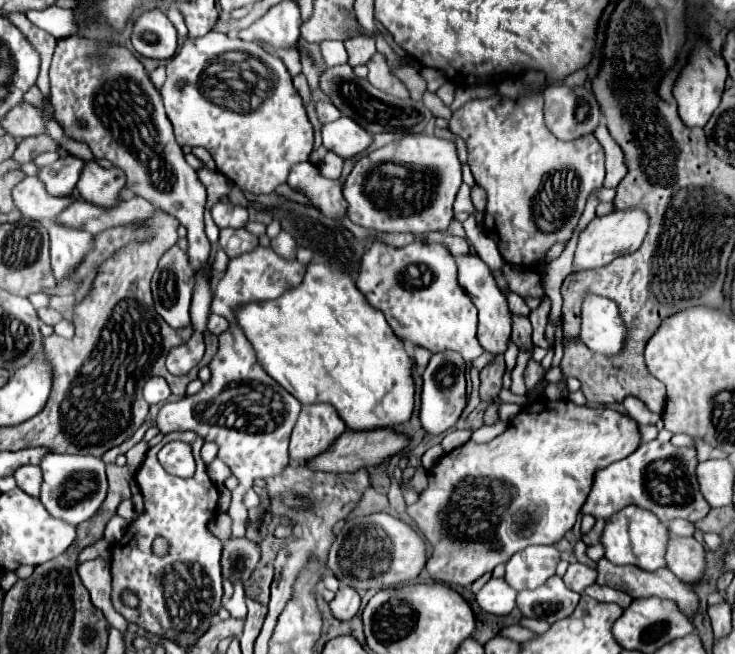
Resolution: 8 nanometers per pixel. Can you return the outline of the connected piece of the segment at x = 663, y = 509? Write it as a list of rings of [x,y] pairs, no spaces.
[[[660,441],[642,443],[632,455],[596,473],[594,487],[582,507],[582,513],[592,515],[594,519],[608,519],[614,511],[622,511],[628,505],[638,505],[652,511],[664,523],[678,517],[692,523],[700,521],[708,515],[710,507],[698,489],[696,465],[698,459],[694,449],[674,447],[672,443]]]

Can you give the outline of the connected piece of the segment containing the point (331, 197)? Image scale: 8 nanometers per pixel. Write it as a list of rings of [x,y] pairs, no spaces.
[[[310,161],[292,167],[288,185],[304,193],[312,203],[312,207],[320,209],[322,215],[328,215],[334,219],[340,219],[346,215],[348,203],[342,195],[342,183],[320,177],[320,169]]]

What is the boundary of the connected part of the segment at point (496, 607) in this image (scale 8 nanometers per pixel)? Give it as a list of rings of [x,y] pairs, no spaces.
[[[492,577],[476,595],[478,605],[492,615],[508,615],[516,607],[516,591],[508,587],[506,579]]]

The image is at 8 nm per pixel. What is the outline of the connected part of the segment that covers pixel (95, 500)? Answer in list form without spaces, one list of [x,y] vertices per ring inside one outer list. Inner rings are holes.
[[[50,453],[42,459],[40,467],[44,473],[40,501],[52,517],[76,527],[82,521],[88,521],[100,509],[100,505],[106,497],[106,489],[108,489],[104,461],[100,457]]]

